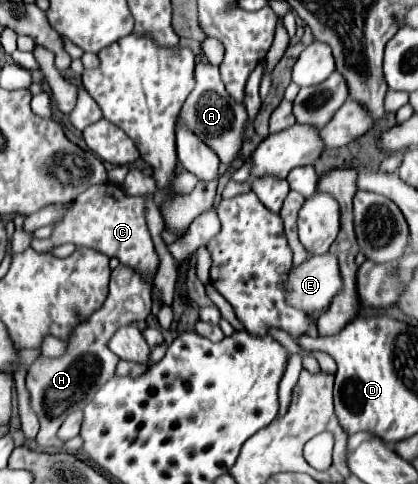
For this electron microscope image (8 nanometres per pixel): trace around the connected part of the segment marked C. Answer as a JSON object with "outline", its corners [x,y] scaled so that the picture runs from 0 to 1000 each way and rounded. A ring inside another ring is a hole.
{"outline":[[[270,378],[222,382],[203,399],[194,399],[175,415],[175,428],[156,440],[156,448],[132,461],[122,490],[79,494],[74,510],[93,523],[117,523],[122,514],[151,502],[179,502],[184,510],[222,510],[227,519],[242,519],[256,531],[280,531],[294,548],[337,564],[347,585],[361,585],[380,556],[380,531],[371,523],[366,498],[347,461],[347,411],[313,407]]]}

